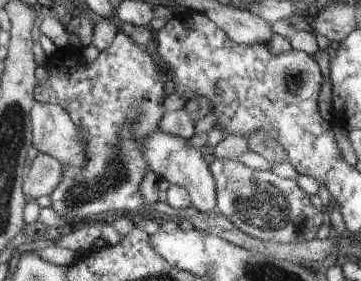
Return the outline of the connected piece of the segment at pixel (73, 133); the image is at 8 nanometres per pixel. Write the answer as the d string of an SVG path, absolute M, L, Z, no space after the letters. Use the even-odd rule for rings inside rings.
M35 102L30 111L32 147L69 167L85 165L85 139L79 139L80 127L57 104Z

